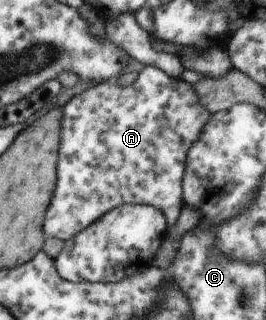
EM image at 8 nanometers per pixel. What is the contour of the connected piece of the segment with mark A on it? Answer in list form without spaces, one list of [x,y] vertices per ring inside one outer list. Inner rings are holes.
[[[142,66],[139,70],[138,78],[132,85],[120,87],[115,81],[100,83],[72,97],[63,106],[64,131],[60,131],[58,147],[58,181],[44,219],[46,237],[58,237],[66,242],[104,213],[124,203],[156,207],[164,213],[167,229],[176,225],[184,207],[182,179],[186,171],[188,149],[198,141],[212,113],[206,111],[198,101],[192,85],[180,78],[170,77],[155,66]]]

